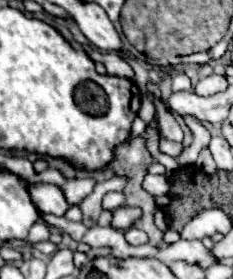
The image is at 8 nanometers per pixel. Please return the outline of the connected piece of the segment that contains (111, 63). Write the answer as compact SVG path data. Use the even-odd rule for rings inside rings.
M82 45L84 53L94 61L94 63L102 63L108 71L108 75L118 75L118 77L126 77L126 79L132 79L132 67L120 59L118 55L114 53L100 53L98 49L90 47L90 45Z

